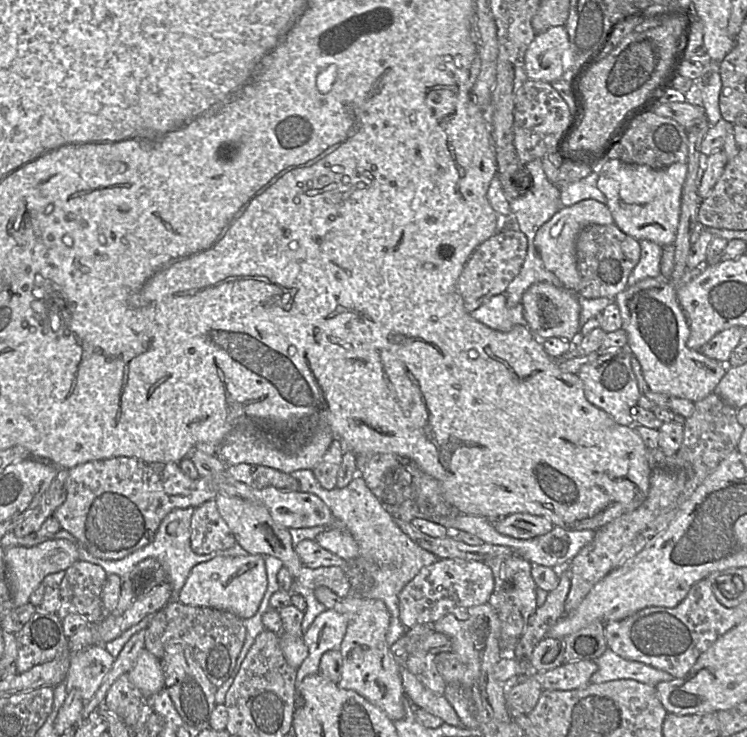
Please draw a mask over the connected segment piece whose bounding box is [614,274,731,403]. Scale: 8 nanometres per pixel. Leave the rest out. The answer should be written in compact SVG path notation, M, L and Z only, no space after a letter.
M663 275L643 279L625 288L614 298L618 305L622 329L628 336L628 349L642 368L643 377L654 393L688 399L694 403L714 392L729 370L728 362L705 356L687 347L690 327L678 301L673 283Z

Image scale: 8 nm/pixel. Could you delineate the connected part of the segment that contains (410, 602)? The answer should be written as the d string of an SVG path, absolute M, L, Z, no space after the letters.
M440 559L423 567L399 594L399 617L406 629L417 624L434 624L456 609L465 609L487 603L495 586L492 569L476 560Z

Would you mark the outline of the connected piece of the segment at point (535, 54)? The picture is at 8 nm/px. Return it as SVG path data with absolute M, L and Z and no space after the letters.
M564 26L552 27L544 33L536 35L525 53L525 72L528 79L532 80L539 80L548 83L555 81L574 82L582 65L583 63L574 71L570 70L572 67L572 46L569 42L568 34Z

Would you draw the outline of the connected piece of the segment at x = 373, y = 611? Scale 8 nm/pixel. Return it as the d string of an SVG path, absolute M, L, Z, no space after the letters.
M326 586L317 587L314 594L327 609L344 614L348 619L347 630L339 648L343 666L338 686L355 691L380 708L392 721L403 719L413 712L415 708L404 694L400 666L386 642L390 613L385 603L352 594L341 598Z

